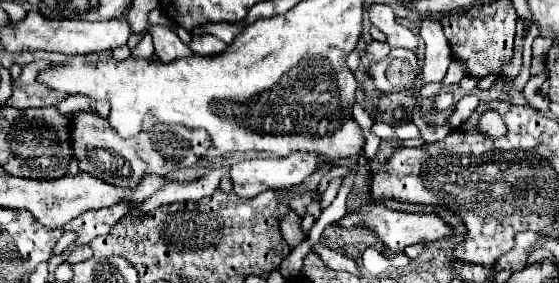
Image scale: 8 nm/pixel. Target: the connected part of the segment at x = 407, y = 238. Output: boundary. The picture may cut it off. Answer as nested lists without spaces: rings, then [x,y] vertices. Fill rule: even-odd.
[[[383,203],[381,205],[365,205],[361,207],[359,211],[351,211],[347,213],[343,219],[339,219],[335,223],[337,227],[341,229],[353,229],[353,227],[363,227],[363,229],[369,229],[377,241],[393,255],[401,253],[407,245],[413,245],[413,243],[429,243],[429,241],[439,241],[441,237],[449,235],[451,229],[443,223],[441,217],[433,215],[433,213],[425,213],[425,215],[419,215],[419,213],[403,213],[403,211],[395,211],[395,209],[389,209],[385,207]]]

